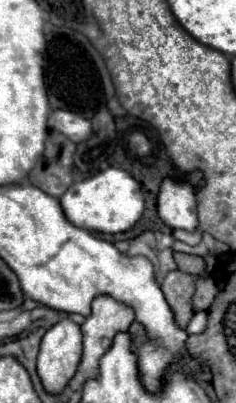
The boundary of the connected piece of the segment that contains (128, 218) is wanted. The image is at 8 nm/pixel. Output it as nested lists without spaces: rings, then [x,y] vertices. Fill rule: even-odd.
[[[108,167],[106,171],[90,179],[72,183],[68,191],[60,197],[60,205],[68,221],[72,221],[72,225],[76,227],[98,233],[122,233],[128,231],[142,217],[144,195],[140,191],[140,183],[130,173],[118,167]]]

